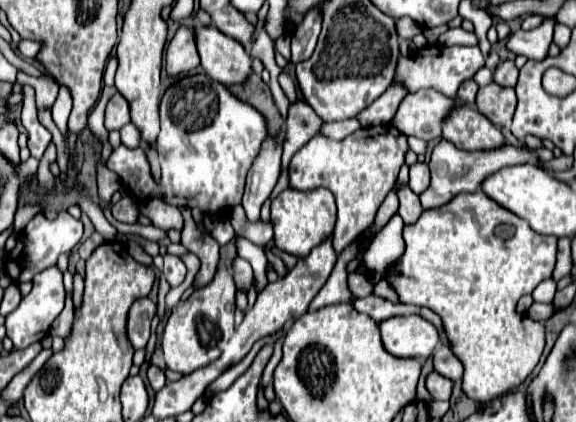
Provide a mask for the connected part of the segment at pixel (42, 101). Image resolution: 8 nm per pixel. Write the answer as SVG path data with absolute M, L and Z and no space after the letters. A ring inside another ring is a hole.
M19 70L19 83L27 83L27 85L31 85L35 89L37 107L51 107L53 105L59 85L55 83L55 79L51 75L45 73L41 77L31 77L31 75Z

